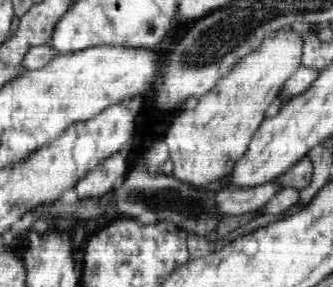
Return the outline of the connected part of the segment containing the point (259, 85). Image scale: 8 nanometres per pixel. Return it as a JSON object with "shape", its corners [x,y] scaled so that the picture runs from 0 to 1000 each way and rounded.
{"shape":[[[844,87],[826,101],[826,118],[808,129],[784,164],[730,192],[706,233],[652,282],[634,310],[595,341],[595,362],[580,383],[547,380],[520,397],[514,432],[492,470],[492,491],[508,512],[508,554],[520,561],[523,610],[535,627],[571,641],[574,652],[622,659],[688,620],[688,603],[706,589],[706,568],[736,540],[745,505],[775,443],[790,429],[796,383],[820,359],[835,317],[892,237],[907,233],[901,213],[910,178],[907,125],[874,91]]]}

